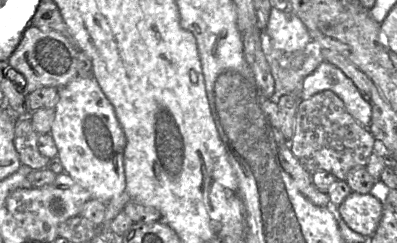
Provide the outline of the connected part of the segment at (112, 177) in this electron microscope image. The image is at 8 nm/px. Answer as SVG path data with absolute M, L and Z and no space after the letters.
M93 75L76 77L66 84L54 107L51 136L64 169L92 198L104 203L123 193L126 187L124 151L126 136L111 102Z

